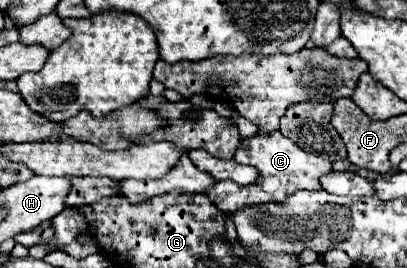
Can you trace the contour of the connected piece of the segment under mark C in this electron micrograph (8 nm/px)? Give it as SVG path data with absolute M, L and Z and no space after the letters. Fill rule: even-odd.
M273 132L271 136L251 136L247 142L239 144L233 160L255 166L259 170L259 178L253 186L245 186L245 188L237 186L235 182L217 182L217 186L209 190L207 196L225 214L233 214L241 208L249 208L265 202L283 202L297 190L321 190L321 182L319 182L321 176L333 170L333 164L327 158L301 150L281 132Z

